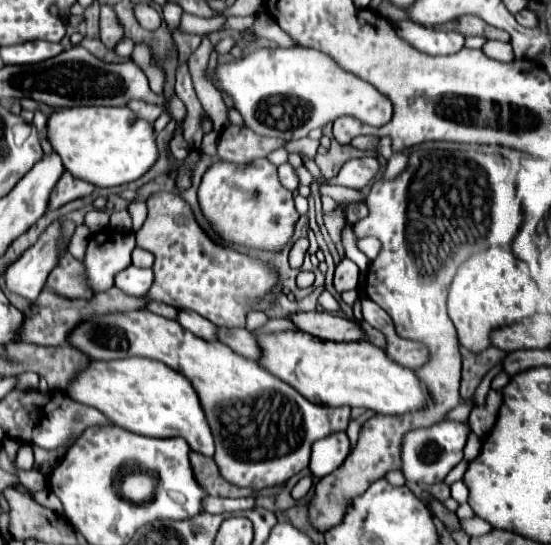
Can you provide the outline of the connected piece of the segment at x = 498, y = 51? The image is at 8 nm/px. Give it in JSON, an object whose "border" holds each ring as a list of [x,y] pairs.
{"border":[[[487,41],[483,45],[483,53],[491,59],[497,59],[497,61],[513,61],[513,49],[509,43],[503,43],[503,41]]]}

